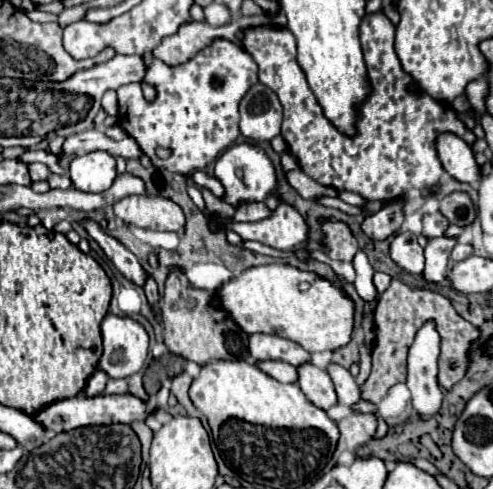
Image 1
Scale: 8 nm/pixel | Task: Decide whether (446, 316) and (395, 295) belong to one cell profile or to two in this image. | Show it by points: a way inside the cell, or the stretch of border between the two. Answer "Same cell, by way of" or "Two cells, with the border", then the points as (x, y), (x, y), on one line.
Same cell, by way of (419, 307)

